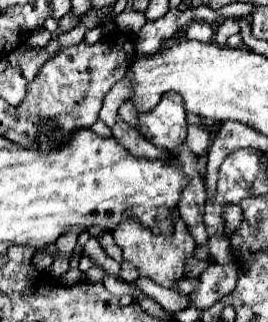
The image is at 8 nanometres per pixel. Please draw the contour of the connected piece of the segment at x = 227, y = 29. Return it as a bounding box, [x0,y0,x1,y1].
[214,19,240,45]

